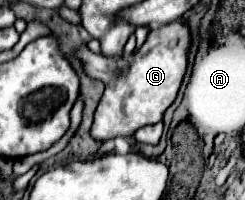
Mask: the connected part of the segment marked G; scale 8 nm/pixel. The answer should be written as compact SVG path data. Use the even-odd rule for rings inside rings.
M174 20L160 28L152 28L142 48L126 58L104 58L90 52L86 46L80 46L76 50L76 58L80 60L84 74L106 84L106 92L96 108L96 124L92 136L100 142L106 142L116 136L132 136L138 128L160 122L166 108L174 102L180 90L188 66L188 52L190 30L188 22L184 20Z

